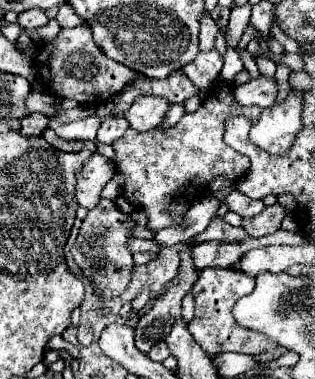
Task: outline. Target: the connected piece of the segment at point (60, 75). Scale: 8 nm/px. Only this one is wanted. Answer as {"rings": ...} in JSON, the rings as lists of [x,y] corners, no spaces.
{"rings":[[[80,25],[74,29],[60,29],[58,37],[44,43],[36,55],[36,69],[42,77],[42,83],[62,99],[84,103],[109,101],[114,95],[123,91],[138,79],[138,74],[112,59],[108,59],[94,43],[92,31],[88,25]]]}

